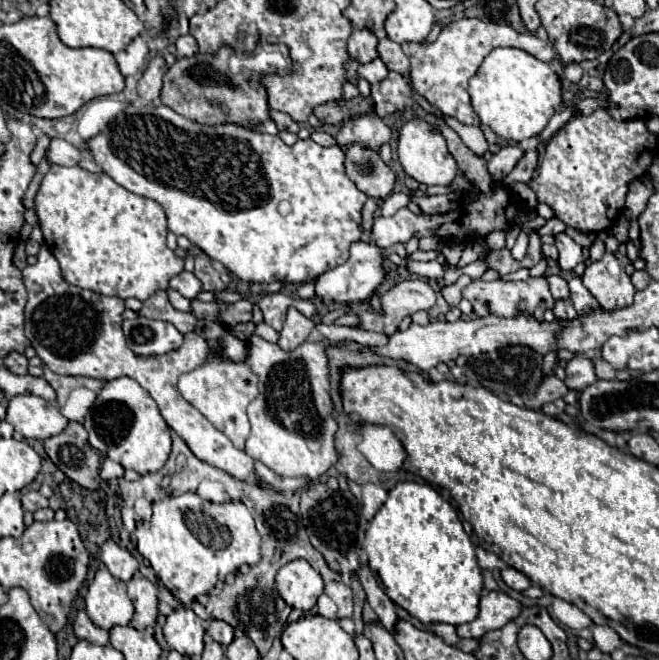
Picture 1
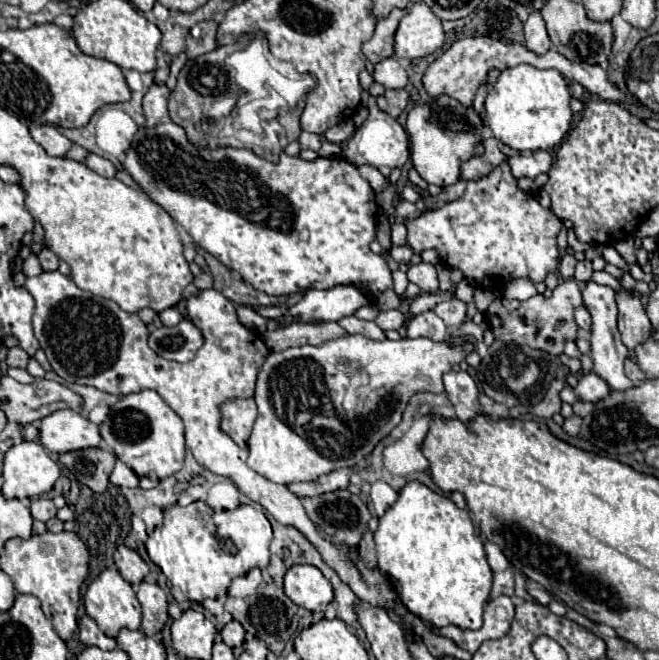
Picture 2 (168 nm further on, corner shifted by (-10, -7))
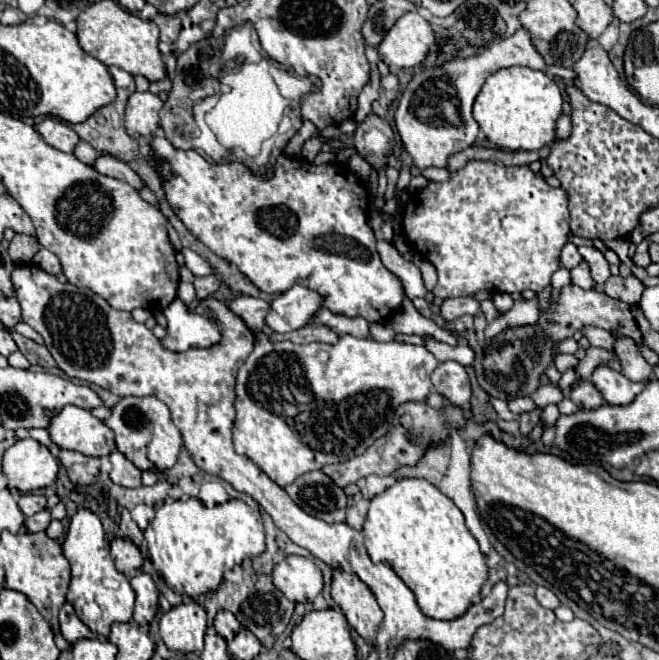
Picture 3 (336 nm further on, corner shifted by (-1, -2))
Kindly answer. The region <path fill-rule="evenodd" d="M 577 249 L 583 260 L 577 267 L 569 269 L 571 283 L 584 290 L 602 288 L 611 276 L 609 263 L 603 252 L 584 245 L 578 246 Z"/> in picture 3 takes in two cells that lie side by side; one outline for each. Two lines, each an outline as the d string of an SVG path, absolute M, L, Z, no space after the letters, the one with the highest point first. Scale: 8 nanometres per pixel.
M578 246L578 253L580 253L583 260L588 262L590 266L590 272L592 279L595 283L595 288L602 288L604 283L611 276L609 263L605 259L602 251L599 251L597 248L591 246Z
M582 260L577 267L573 267L573 269L569 269L571 283L577 285L577 287L581 287L584 290L589 290L595 288L595 283L592 279L590 266L588 266L588 262Z

